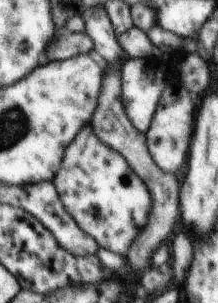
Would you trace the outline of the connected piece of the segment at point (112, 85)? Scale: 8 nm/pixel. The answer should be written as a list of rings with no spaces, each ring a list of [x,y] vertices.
[[[104,64],[103,66],[105,74],[102,77],[102,91],[100,91],[100,97],[98,97],[98,107],[96,107],[94,115],[92,115],[92,127],[94,127],[94,133],[100,139],[100,143],[110,147],[110,149],[114,149],[114,151],[118,151],[132,167],[132,171],[146,183],[148,191],[150,191],[150,197],[152,197],[150,219],[148,219],[146,227],[142,227],[142,231],[138,233],[138,239],[134,239],[134,243],[130,245],[128,255],[125,257],[126,262],[130,261],[130,266],[133,269],[143,269],[144,271],[144,269],[148,269],[152,265],[150,263],[152,253],[172,233],[174,223],[178,219],[178,179],[172,173],[164,173],[160,166],[156,165],[155,161],[152,161],[152,157],[148,153],[149,149],[145,133],[138,131],[130,123],[130,119],[124,109],[124,103],[122,103],[120,65],[108,65],[107,68]]]

